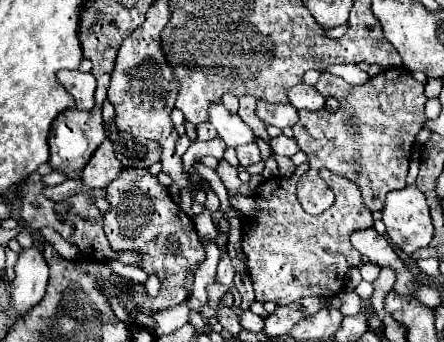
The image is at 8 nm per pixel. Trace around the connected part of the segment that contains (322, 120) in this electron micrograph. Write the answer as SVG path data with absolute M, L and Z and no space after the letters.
M405 68L385 70L363 86L349 86L343 78L323 72L315 88L323 96L343 96L335 114L323 110L299 110L299 122L293 126L299 148L307 154L311 168L327 168L355 182L363 192L365 206L375 212L385 204L385 194L405 188L411 148L421 130L427 102L423 84L413 80Z

